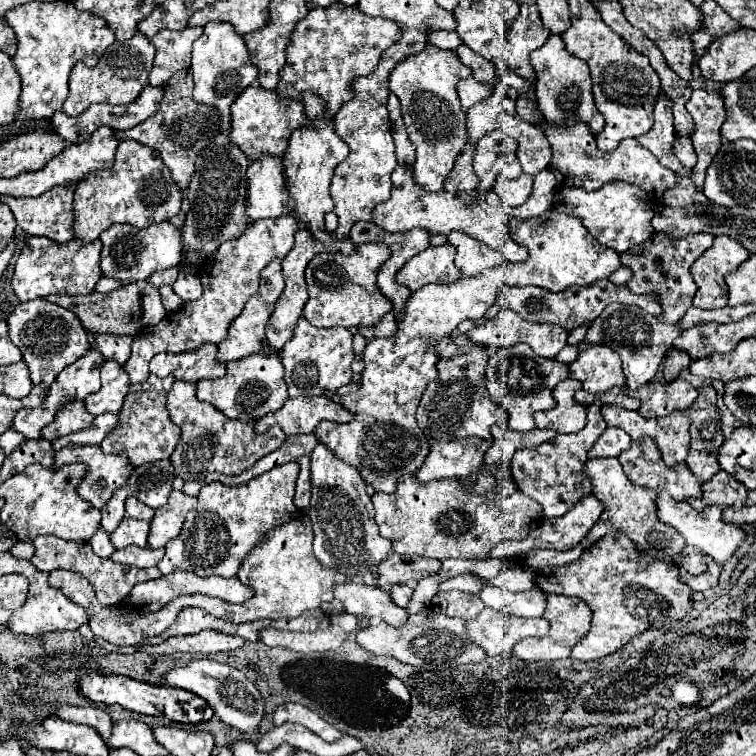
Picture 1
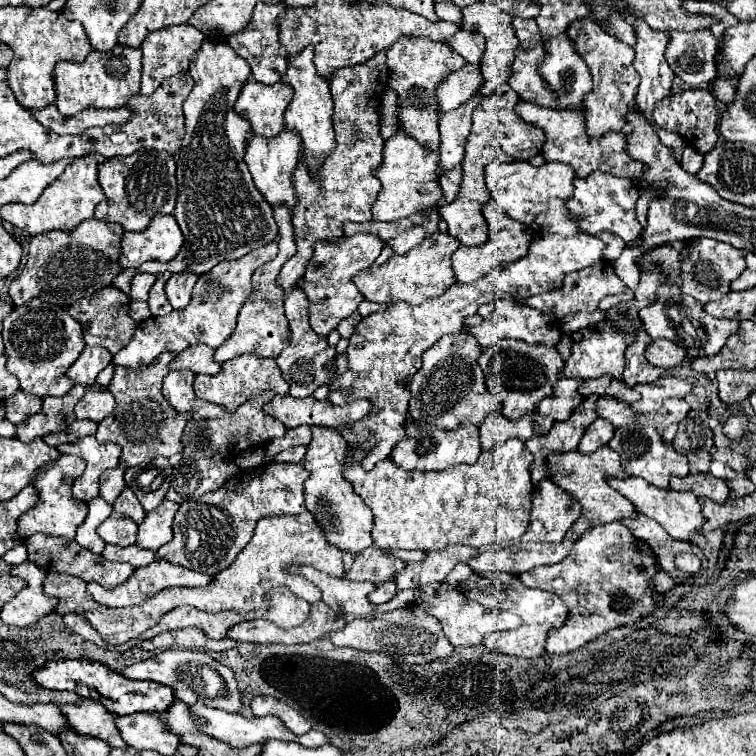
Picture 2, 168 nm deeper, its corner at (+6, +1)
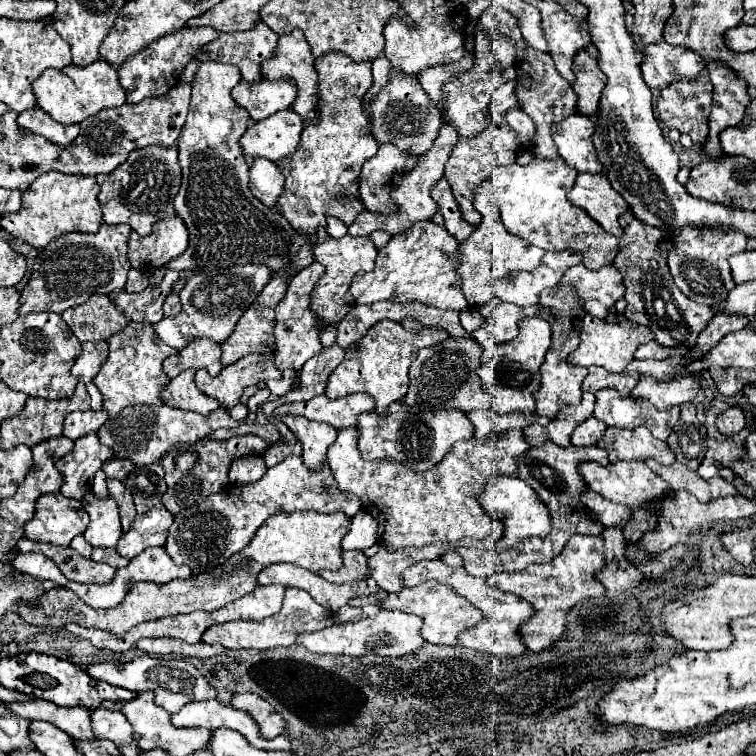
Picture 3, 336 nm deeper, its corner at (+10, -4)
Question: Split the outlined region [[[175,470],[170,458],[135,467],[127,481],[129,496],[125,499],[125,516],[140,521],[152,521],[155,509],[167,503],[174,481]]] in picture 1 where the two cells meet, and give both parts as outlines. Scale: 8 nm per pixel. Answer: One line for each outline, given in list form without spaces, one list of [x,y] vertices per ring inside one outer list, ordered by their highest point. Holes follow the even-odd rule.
[[[170,458],[135,467],[127,481],[129,496],[136,497],[151,509],[167,503],[174,481],[175,470]]]
[[[128,496],[125,499],[125,516],[149,522],[152,521],[154,515],[155,510],[142,503],[139,499],[136,499],[136,497]]]

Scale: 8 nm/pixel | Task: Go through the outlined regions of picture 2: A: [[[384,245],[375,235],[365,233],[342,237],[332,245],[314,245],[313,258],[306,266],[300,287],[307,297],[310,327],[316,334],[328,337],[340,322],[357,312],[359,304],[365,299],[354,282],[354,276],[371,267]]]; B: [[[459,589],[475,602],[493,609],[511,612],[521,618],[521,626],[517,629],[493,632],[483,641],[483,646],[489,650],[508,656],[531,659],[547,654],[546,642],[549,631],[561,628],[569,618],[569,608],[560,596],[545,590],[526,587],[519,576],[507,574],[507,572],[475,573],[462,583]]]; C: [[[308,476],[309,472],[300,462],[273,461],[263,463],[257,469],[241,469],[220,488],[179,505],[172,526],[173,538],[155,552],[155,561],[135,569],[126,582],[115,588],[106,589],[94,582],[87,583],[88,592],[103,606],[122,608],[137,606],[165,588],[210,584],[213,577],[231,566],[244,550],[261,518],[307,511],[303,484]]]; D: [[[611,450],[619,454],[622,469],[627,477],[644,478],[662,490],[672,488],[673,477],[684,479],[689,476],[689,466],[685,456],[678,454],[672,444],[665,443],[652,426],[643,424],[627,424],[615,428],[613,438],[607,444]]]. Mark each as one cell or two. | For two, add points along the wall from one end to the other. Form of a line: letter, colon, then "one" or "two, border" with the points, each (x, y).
A: one
B: one
C: two, border (156, 560), (164, 559), (171, 563), (207, 573), (212, 577)
D: one

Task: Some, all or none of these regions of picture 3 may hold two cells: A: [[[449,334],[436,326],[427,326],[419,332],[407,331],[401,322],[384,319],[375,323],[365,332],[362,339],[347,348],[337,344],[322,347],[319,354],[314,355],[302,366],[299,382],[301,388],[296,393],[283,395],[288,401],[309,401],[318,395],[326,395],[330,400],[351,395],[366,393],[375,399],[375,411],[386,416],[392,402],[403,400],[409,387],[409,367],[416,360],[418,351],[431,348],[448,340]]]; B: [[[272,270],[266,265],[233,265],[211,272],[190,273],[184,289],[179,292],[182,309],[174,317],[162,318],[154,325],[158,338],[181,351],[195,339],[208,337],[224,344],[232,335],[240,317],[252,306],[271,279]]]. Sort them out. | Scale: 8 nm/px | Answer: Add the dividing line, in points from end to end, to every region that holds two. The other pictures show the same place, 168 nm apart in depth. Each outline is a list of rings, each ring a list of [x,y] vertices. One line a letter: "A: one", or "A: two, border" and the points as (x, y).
A: two, border (345, 348), (343, 359), (329, 373), (323, 394)
B: one

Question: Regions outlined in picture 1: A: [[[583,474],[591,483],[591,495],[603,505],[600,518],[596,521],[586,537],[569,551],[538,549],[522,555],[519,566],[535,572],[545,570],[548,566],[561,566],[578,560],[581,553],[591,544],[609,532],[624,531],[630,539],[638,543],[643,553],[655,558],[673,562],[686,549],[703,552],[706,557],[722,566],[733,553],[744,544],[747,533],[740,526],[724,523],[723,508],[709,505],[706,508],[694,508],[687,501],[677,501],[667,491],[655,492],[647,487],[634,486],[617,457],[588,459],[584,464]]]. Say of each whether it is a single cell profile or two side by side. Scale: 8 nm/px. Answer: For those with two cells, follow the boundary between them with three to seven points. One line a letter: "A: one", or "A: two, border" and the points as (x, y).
A: two, border (657, 492), (654, 496), (654, 511), (657, 518), (671, 526), (688, 548)

